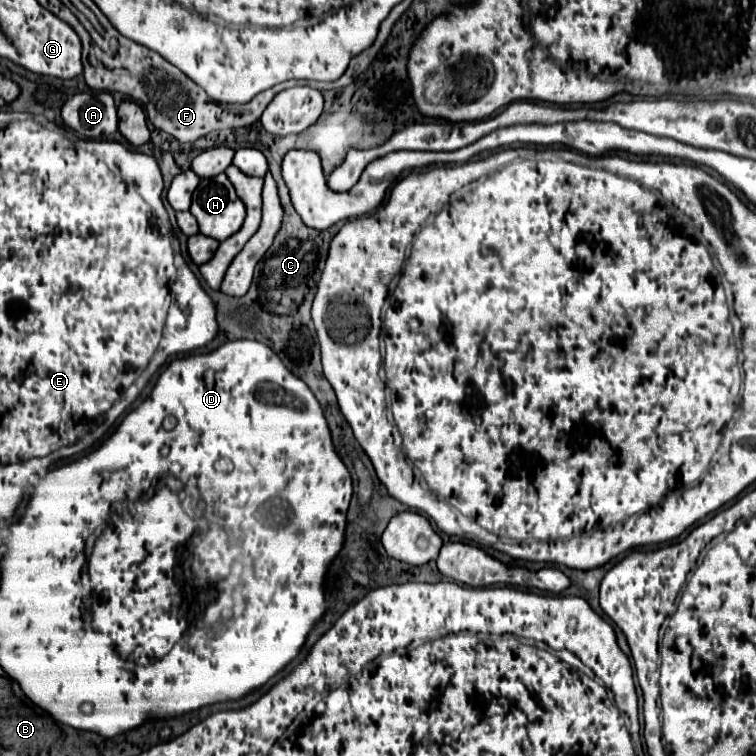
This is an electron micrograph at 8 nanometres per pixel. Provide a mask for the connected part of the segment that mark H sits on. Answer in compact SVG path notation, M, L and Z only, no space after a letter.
M221 173L211 179L201 179L193 193L191 215L197 219L203 235L223 241L241 229L245 207L227 175Z

